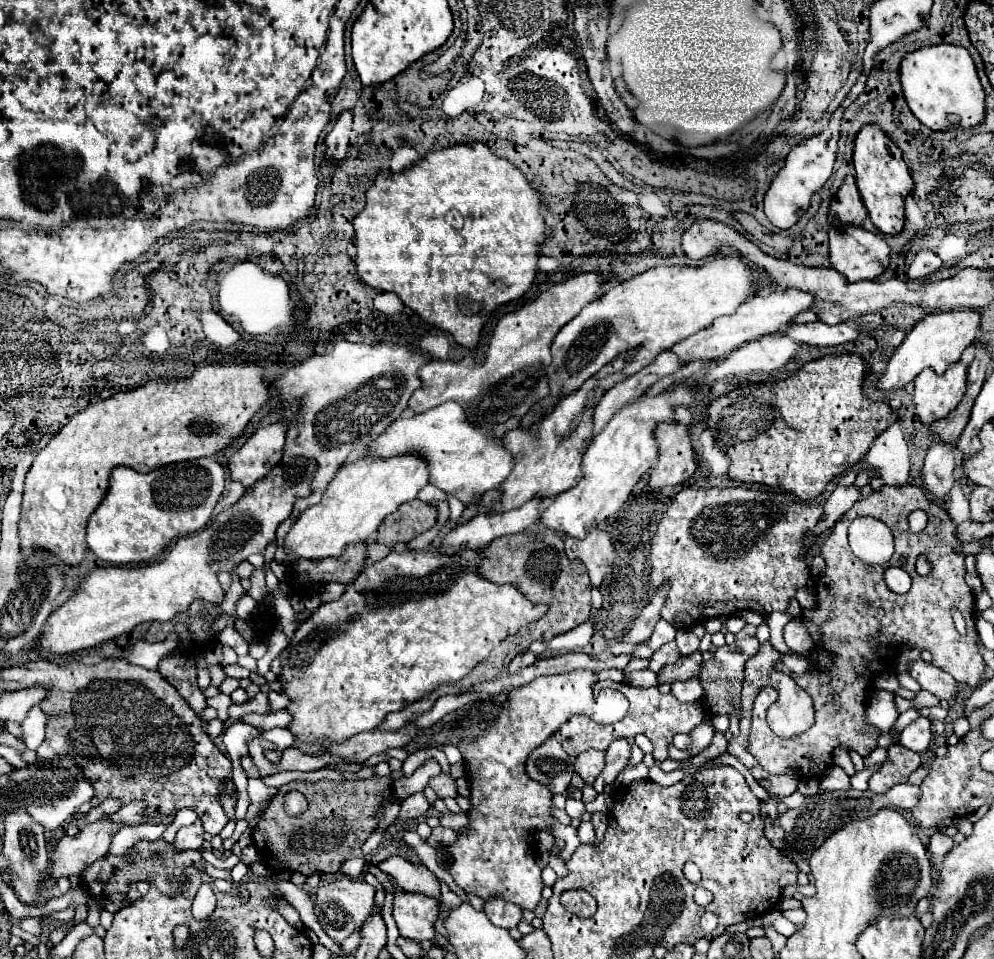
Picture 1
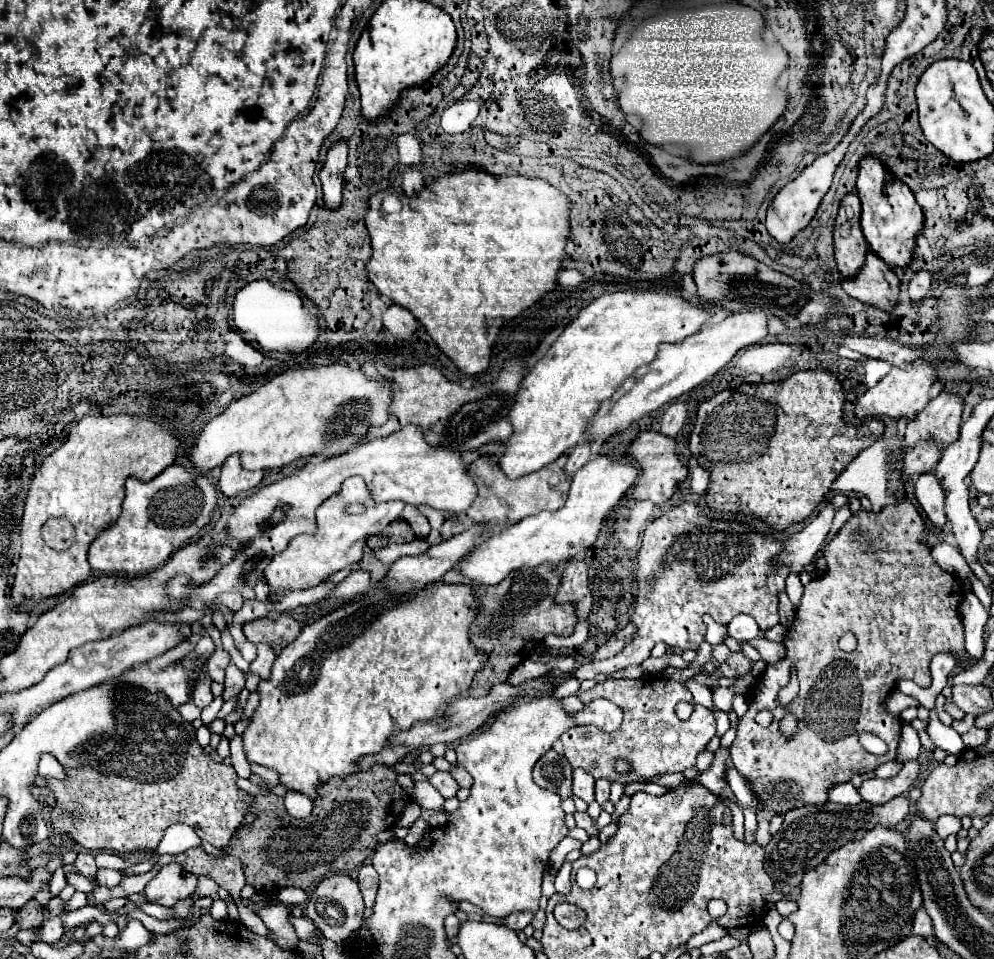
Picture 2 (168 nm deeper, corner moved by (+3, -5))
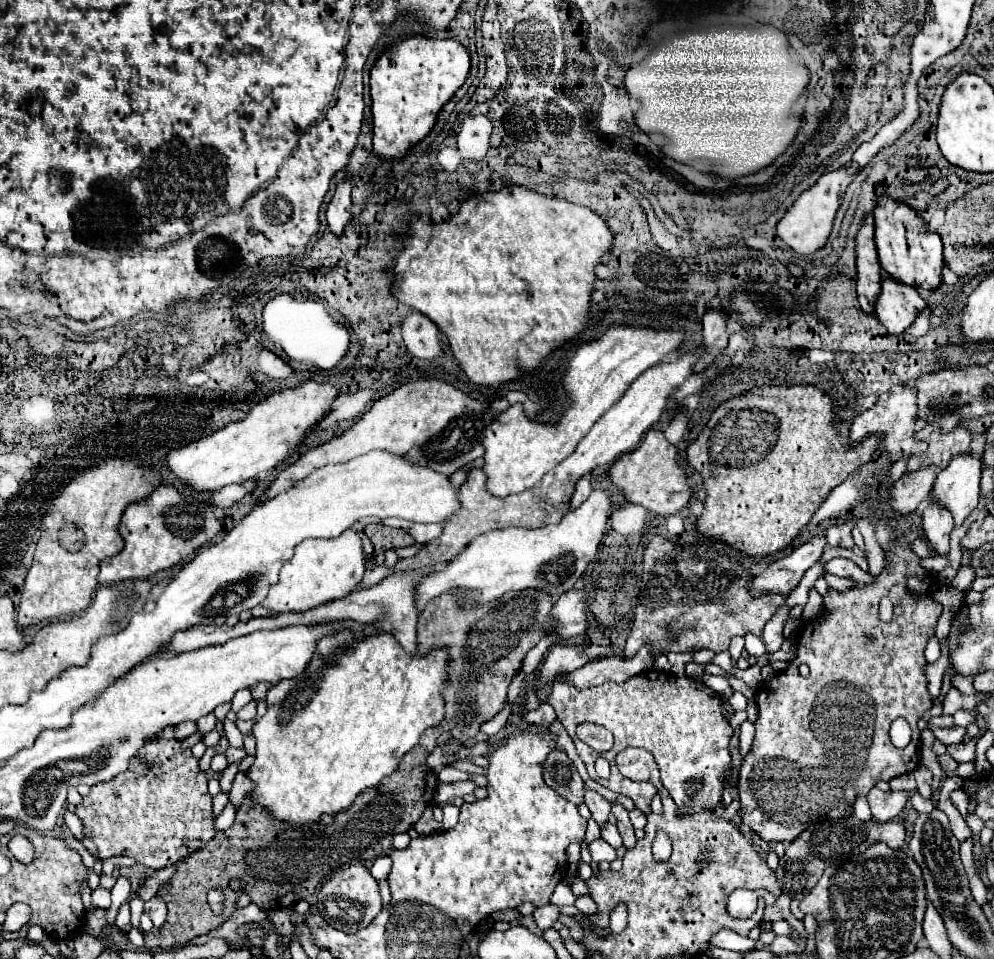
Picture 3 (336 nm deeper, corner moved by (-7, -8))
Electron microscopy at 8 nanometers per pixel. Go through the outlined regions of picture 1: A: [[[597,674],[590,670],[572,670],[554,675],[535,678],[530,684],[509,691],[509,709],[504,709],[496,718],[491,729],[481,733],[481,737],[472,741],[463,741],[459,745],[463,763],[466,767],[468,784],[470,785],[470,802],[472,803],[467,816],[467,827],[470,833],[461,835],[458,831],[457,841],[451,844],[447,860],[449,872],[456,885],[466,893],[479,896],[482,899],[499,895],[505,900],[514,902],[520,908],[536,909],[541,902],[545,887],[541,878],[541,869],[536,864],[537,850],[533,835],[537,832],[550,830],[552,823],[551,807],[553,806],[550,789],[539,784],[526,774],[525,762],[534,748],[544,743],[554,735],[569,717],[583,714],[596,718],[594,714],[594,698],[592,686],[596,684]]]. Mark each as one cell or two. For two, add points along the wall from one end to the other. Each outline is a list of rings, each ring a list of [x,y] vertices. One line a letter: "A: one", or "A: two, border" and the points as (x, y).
A: one

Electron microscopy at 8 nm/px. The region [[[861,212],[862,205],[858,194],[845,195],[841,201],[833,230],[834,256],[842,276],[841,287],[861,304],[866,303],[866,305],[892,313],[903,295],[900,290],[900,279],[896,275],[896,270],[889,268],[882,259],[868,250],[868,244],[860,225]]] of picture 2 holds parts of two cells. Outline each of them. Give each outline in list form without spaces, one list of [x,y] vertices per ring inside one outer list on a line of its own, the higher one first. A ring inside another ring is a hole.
[[[858,194],[845,195],[833,230],[834,256],[842,279],[856,278],[868,255],[868,244],[860,225],[861,212]]]
[[[868,250],[858,276],[852,280],[842,279],[841,287],[861,304],[892,313],[903,295],[896,272]]]

